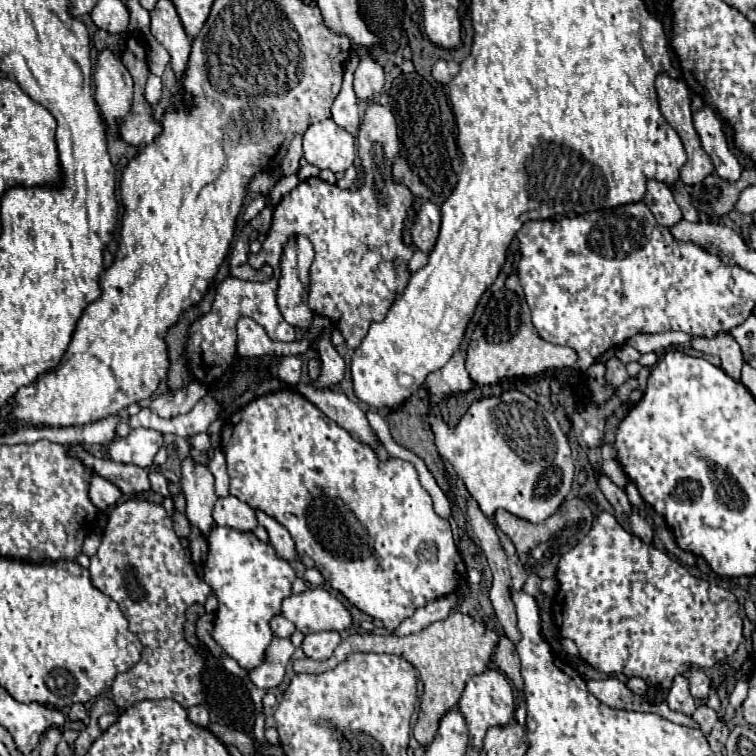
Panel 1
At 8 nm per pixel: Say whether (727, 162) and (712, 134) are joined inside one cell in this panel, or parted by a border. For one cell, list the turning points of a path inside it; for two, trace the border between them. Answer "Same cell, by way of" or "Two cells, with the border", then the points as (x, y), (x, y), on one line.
Same cell, by way of (720, 145)

